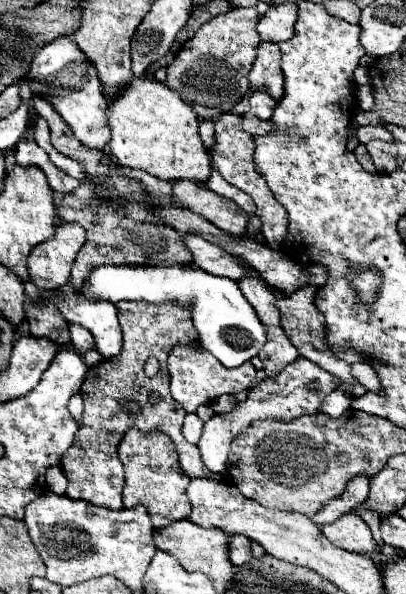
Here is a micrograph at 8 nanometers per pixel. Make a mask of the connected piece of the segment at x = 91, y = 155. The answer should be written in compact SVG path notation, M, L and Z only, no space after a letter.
M36 96L36 98L34 98L34 108L36 108L36 112L38 112L38 114L48 122L48 126L50 126L52 146L54 146L60 154L64 154L64 156L68 156L68 158L72 158L72 160L84 164L84 166L88 168L88 174L94 176L94 174L96 174L96 168L98 168L98 160L102 158L102 152L100 152L100 150L90 150L90 148L78 144L78 140L74 138L70 126L62 120L62 116L56 112L56 108L50 106L48 100L42 100L42 98Z

